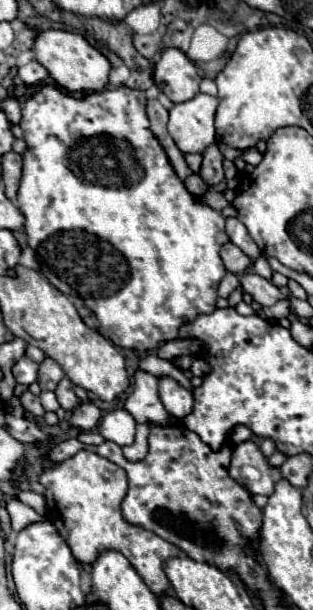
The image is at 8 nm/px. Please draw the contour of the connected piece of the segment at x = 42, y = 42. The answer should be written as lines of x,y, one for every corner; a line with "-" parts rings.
63,30
39,32
33,42
33,54
55,80
55,84
67,92
101,92
107,86
111,72
109,60
79,34

